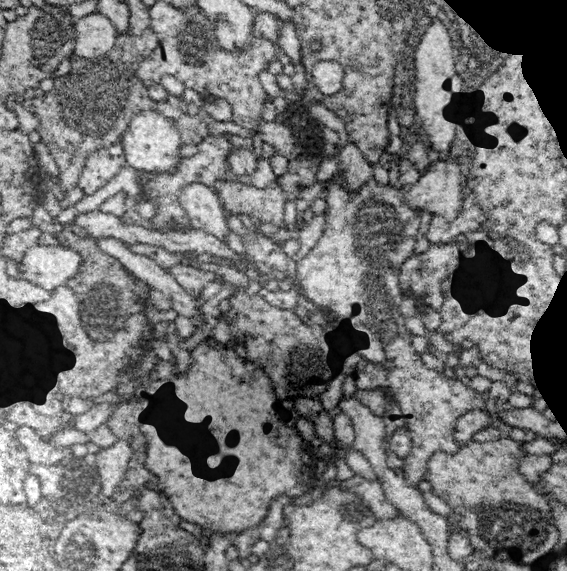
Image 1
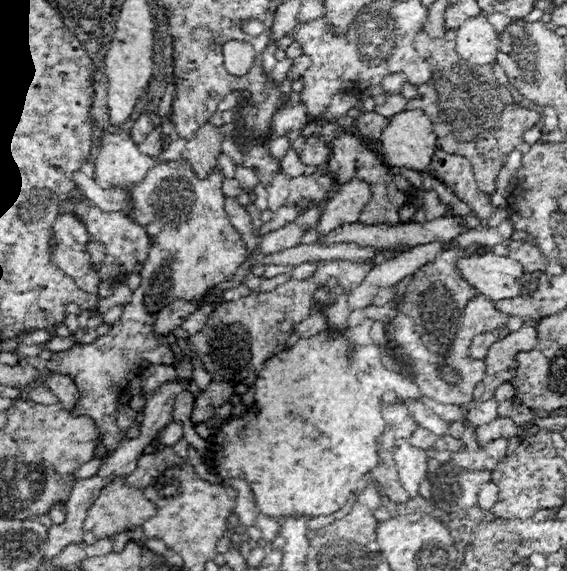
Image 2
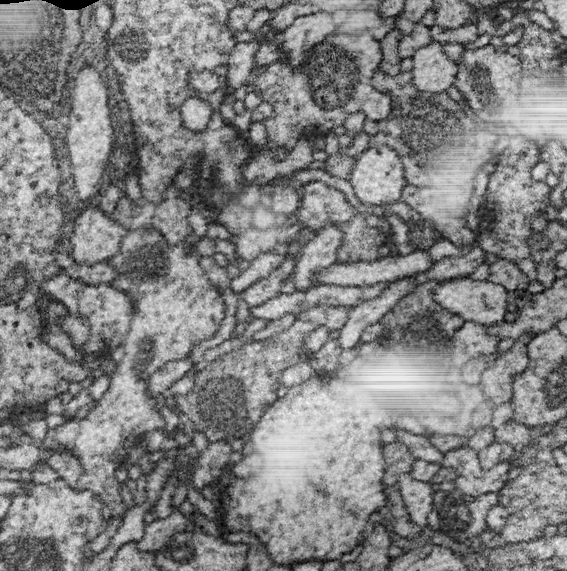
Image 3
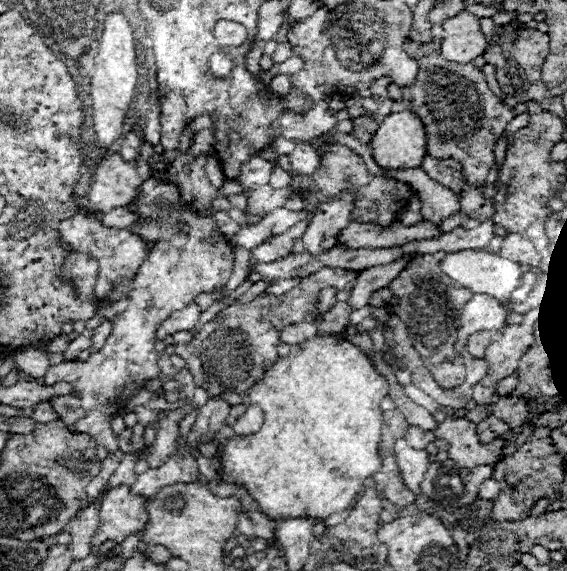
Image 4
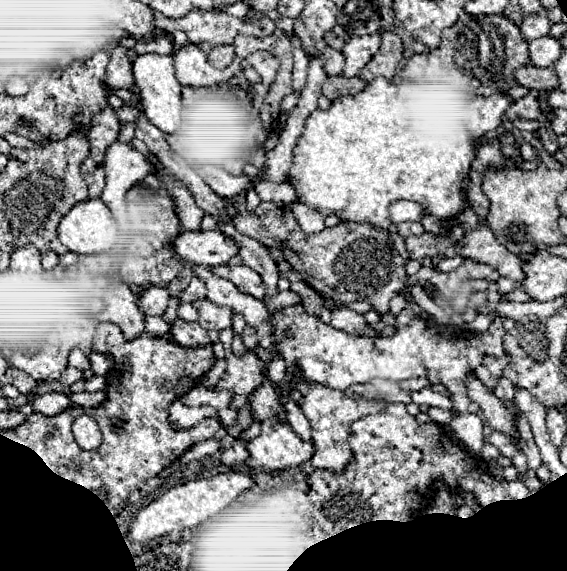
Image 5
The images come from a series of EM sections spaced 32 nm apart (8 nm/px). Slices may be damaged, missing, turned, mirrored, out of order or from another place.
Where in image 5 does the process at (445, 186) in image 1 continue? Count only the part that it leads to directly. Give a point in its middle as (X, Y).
(279, 447)

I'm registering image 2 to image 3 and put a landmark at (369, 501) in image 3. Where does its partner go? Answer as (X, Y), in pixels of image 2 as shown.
(364, 461)

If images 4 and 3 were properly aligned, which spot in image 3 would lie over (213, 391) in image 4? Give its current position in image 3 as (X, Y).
(213, 439)

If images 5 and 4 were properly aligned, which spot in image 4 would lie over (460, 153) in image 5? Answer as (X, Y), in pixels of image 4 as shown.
(273, 497)

